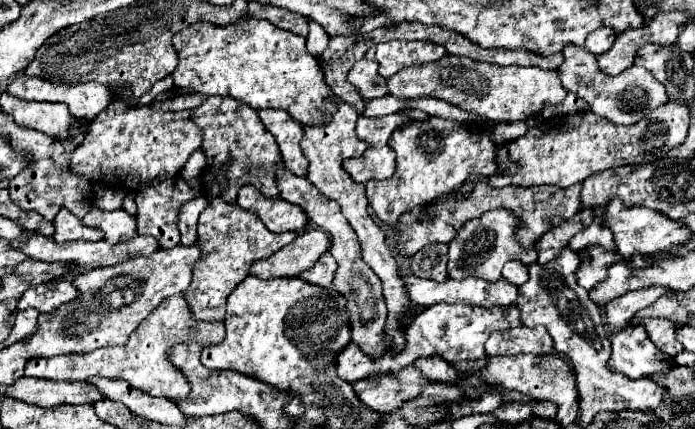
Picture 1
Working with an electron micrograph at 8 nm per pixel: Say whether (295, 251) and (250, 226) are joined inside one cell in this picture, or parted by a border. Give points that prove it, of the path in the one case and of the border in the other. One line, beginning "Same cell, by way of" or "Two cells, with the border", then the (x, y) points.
Two cells, with the border (250, 275), (254, 262), (259, 262), (273, 256), (286, 244), (293, 242), (299, 236), (299, 233)

